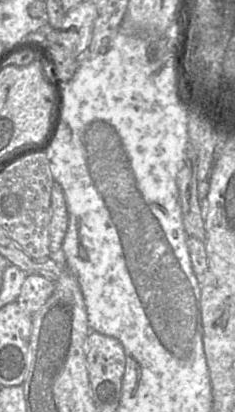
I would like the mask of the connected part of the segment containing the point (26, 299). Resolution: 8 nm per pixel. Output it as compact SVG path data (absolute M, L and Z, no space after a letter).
M28 274L22 284L17 303L33 315L47 302L55 290L55 283L38 274Z

